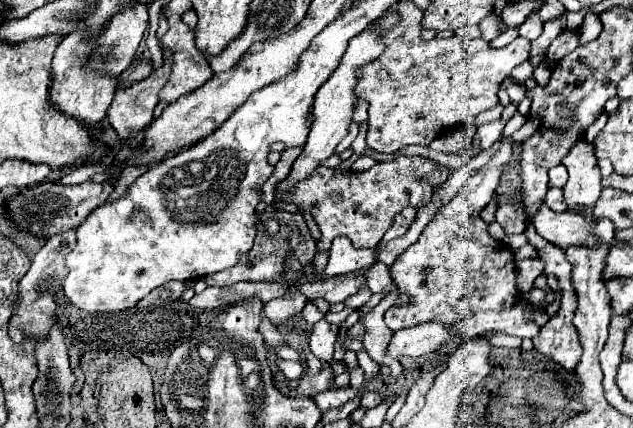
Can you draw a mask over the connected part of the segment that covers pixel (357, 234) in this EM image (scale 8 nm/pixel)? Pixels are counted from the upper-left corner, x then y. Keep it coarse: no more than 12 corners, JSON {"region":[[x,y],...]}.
{"region":[[437,163],[321,165],[293,203],[321,231],[375,249],[401,209],[431,201]]}

